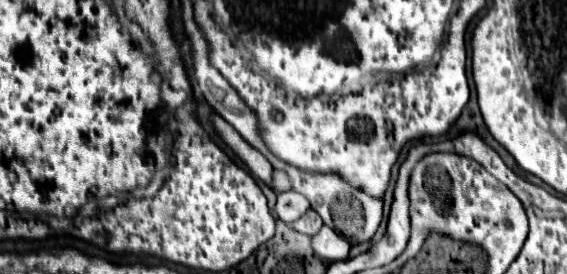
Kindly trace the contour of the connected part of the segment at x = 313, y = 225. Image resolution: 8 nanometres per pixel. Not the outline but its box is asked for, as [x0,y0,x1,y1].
[292,209,324,235]

